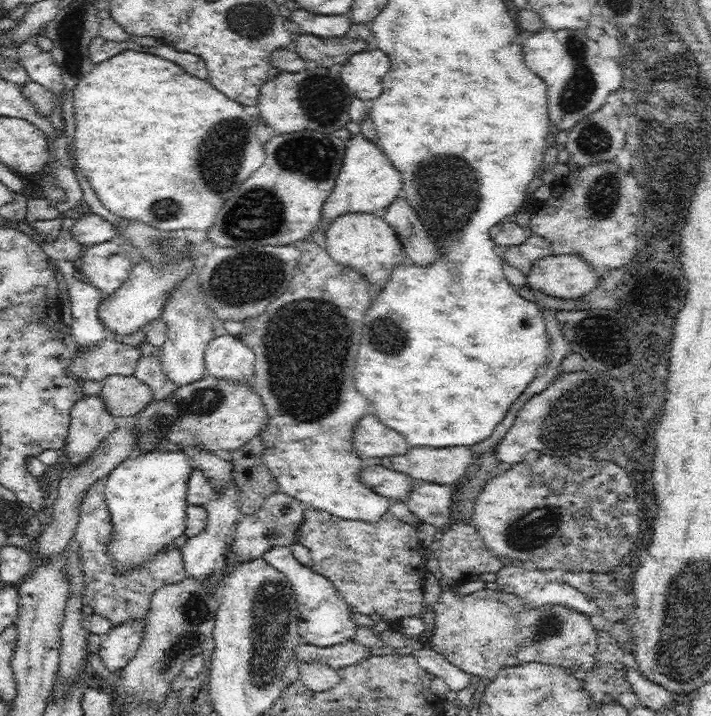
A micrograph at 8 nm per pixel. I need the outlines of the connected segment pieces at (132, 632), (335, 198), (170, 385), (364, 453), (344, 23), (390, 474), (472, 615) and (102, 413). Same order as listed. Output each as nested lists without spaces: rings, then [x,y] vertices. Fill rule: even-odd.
[[[145,619],[127,620],[113,626],[101,637],[98,654],[112,671],[122,670],[134,658],[144,636]]]
[[[362,133],[351,135],[345,140],[345,157],[332,194],[326,198],[322,208],[322,223],[319,233],[325,236],[330,221],[344,213],[374,213],[381,214],[385,208],[402,196],[402,173],[394,167],[384,151]]]
[[[153,354],[142,356],[137,362],[133,375],[150,387],[152,396],[156,400],[165,399],[177,389],[176,384],[164,374],[160,356]]]
[[[373,411],[358,420],[352,442],[362,459],[391,458],[396,454],[406,454],[410,448],[402,434],[380,422]]]
[[[304,9],[294,10],[290,20],[298,24],[306,34],[319,37],[341,37],[349,31],[352,24],[348,14],[322,15]]]
[[[384,466],[363,468],[361,481],[372,491],[386,497],[388,500],[403,502],[406,502],[415,484],[414,480],[406,474],[384,468]]]
[[[442,584],[441,591],[440,601],[431,608],[436,616],[429,644],[434,652],[441,654],[448,662],[476,679],[479,677],[491,681],[502,667],[518,666],[527,662],[560,665],[572,672],[577,669],[588,672],[594,666],[600,645],[597,631],[590,624],[588,616],[576,610],[556,604],[529,608],[524,598],[487,588],[462,596],[460,592]]]
[[[90,395],[76,401],[71,409],[71,421],[64,448],[62,448],[63,462],[67,469],[74,469],[84,463],[96,450],[96,447],[110,434],[117,426],[112,416],[106,409],[101,396]]]

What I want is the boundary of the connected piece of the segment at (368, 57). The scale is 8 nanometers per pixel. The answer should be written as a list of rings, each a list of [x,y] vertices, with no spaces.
[[[376,49],[354,54],[342,65],[340,75],[354,98],[370,102],[383,91],[383,78],[388,68],[388,56]]]

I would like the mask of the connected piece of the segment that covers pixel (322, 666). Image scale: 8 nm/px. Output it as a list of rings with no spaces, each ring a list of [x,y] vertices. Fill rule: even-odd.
[[[316,659],[302,661],[299,666],[299,681],[314,692],[330,691],[338,685],[338,670]]]

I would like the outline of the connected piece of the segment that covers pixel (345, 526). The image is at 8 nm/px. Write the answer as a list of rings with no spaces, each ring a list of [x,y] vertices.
[[[306,506],[304,522],[298,528],[296,543],[306,546],[311,554],[310,567],[332,581],[338,595],[347,603],[354,614],[382,615],[393,627],[404,617],[418,617],[424,604],[424,578],[426,578],[426,548],[420,542],[419,528],[398,520],[387,511],[378,522],[346,520],[326,511]]]

